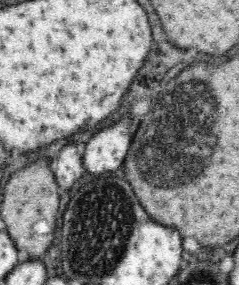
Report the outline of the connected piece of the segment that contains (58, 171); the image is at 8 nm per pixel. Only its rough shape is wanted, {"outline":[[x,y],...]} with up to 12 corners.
{"outline":[[76,143],[52,159],[58,185],[68,191],[85,172]]}

